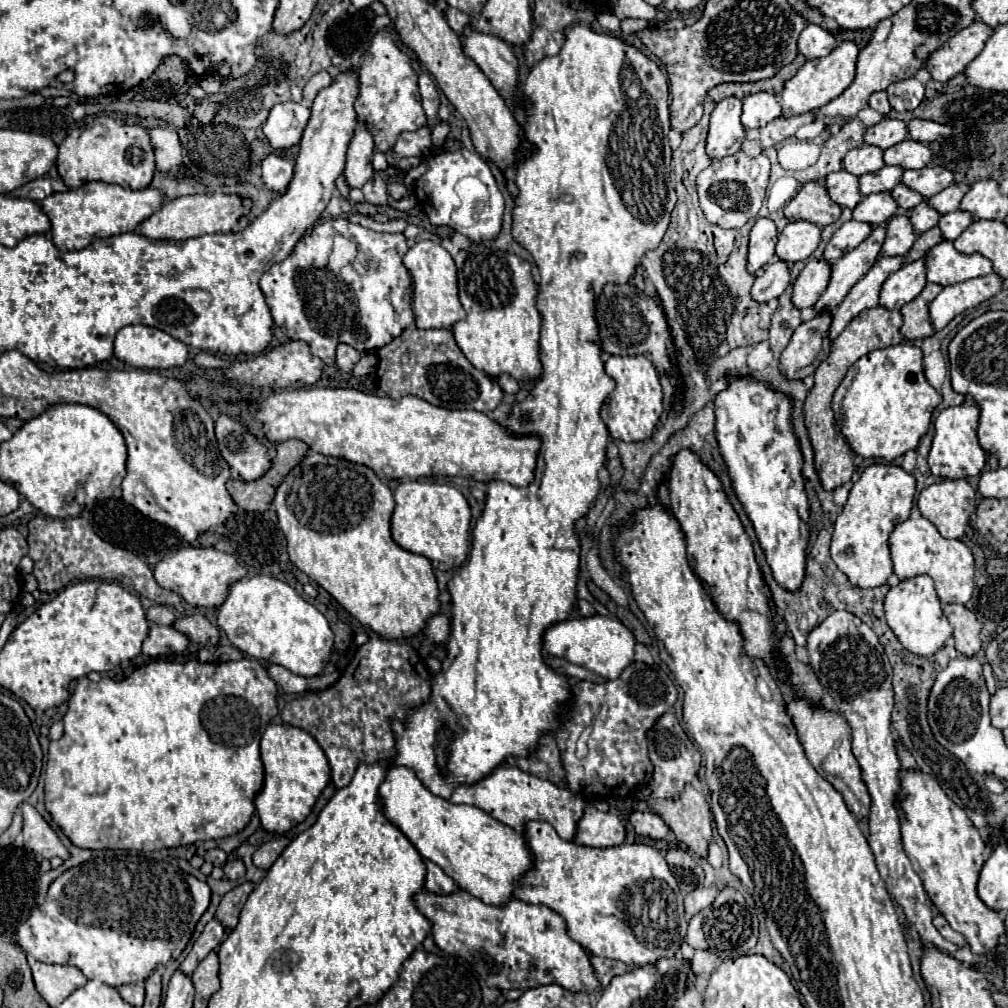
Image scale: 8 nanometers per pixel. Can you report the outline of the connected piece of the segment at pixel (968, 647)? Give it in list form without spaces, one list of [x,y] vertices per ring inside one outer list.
[[[946,604],[944,614],[954,628],[956,650],[964,656],[978,654],[980,646],[982,646],[982,640],[980,640],[982,626],[976,620],[976,616],[966,606],[960,606],[960,604]]]

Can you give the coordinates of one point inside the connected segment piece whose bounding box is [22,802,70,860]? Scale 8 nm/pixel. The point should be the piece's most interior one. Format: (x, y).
(39, 839)

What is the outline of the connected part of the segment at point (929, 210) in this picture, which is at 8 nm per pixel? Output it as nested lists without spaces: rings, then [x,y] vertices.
[[[924,198],[918,206],[912,208],[910,220],[912,220],[912,224],[914,224],[916,234],[922,234],[922,232],[926,232],[926,230],[930,230],[932,226],[938,224],[940,214],[928,204],[928,198]]]

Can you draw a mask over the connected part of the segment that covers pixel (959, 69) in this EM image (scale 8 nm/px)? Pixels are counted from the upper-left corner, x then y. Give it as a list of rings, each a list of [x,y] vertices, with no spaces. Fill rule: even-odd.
[[[976,20],[968,28],[960,30],[952,40],[944,44],[944,48],[936,50],[928,58],[926,68],[930,70],[932,78],[946,82],[962,74],[964,68],[982,52],[992,32],[994,28],[988,28],[988,24],[984,24],[982,20]]]

